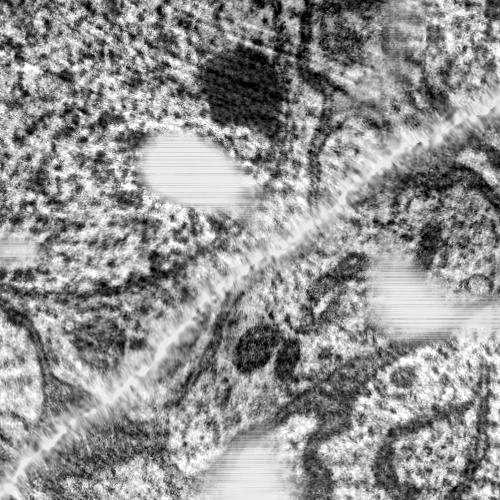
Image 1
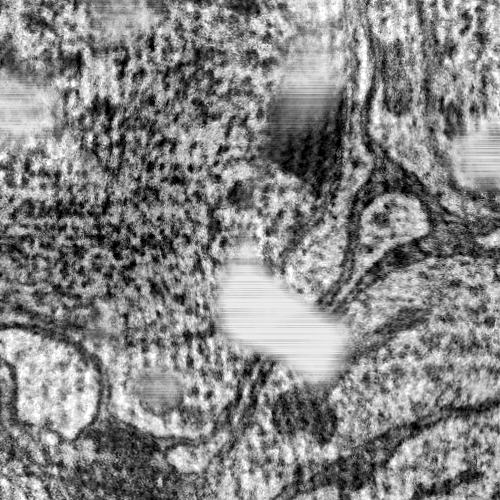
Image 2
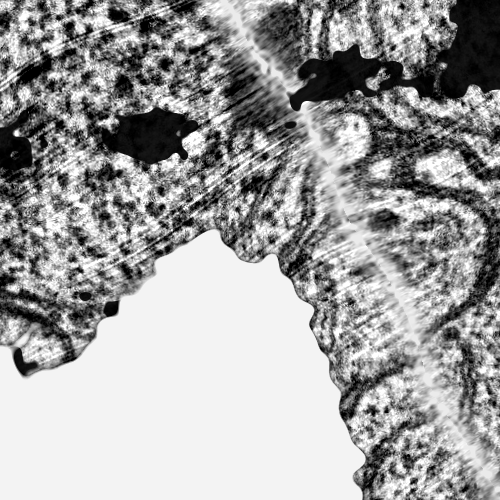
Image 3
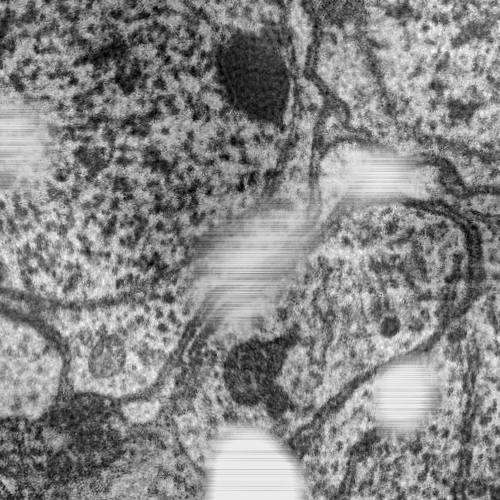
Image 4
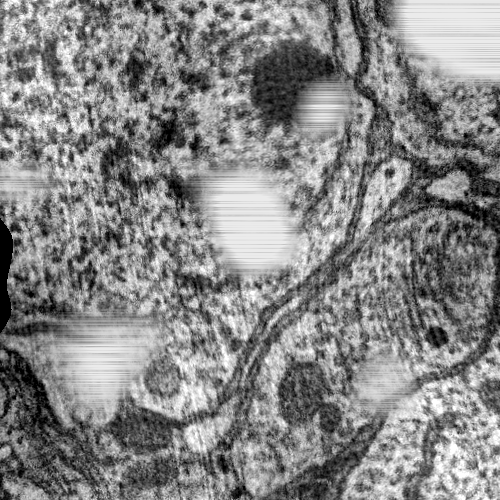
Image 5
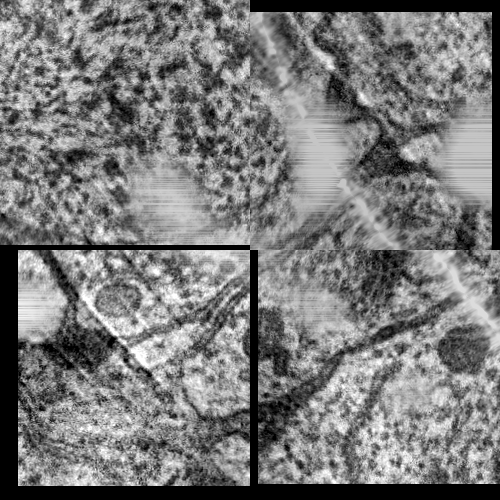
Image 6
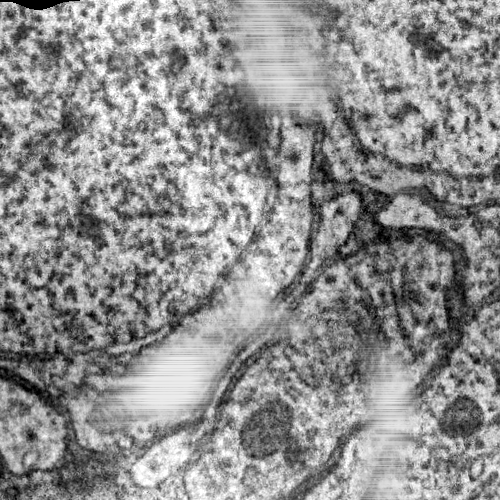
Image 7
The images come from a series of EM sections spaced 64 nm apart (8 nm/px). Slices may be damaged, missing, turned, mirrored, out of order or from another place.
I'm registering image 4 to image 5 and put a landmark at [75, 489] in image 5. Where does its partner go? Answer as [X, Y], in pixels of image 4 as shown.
[2, 482]

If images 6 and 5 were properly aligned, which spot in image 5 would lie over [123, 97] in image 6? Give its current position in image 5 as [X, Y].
[128, 166]

